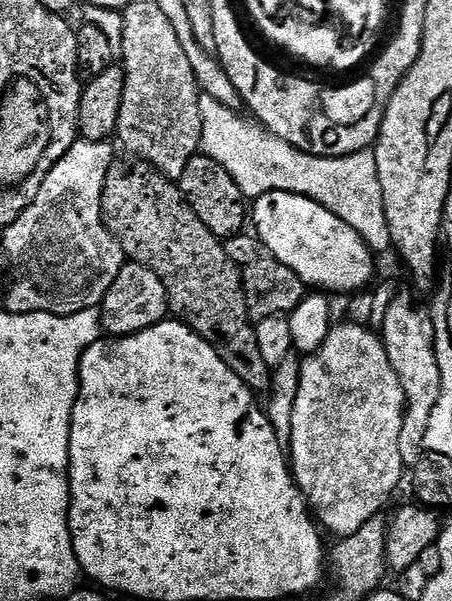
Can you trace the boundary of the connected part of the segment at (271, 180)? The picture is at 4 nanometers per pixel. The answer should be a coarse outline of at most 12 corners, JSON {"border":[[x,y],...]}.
{"border":[[202,95],[200,151],[247,198],[306,196],[390,251],[372,151],[312,156]]}

